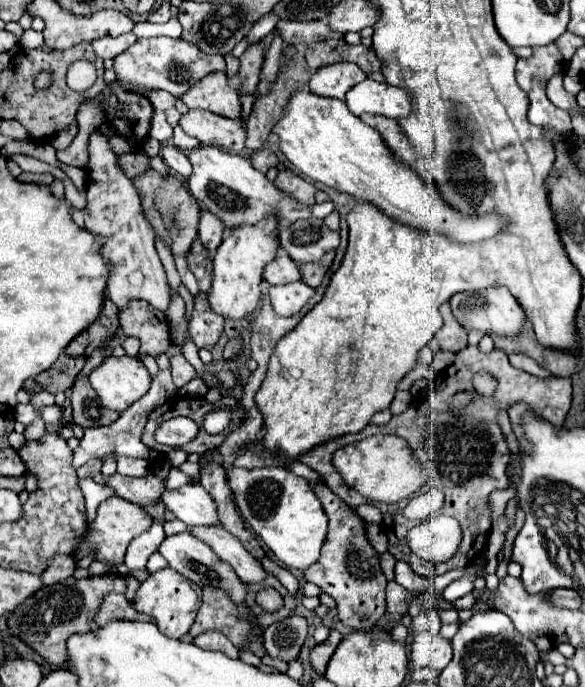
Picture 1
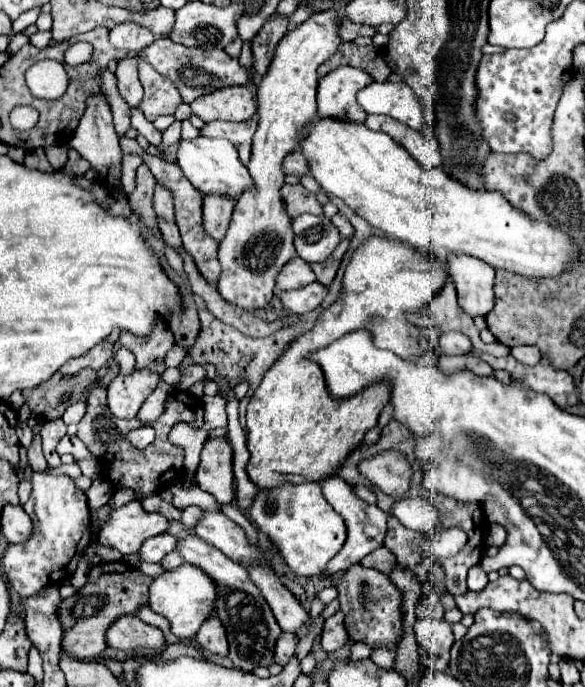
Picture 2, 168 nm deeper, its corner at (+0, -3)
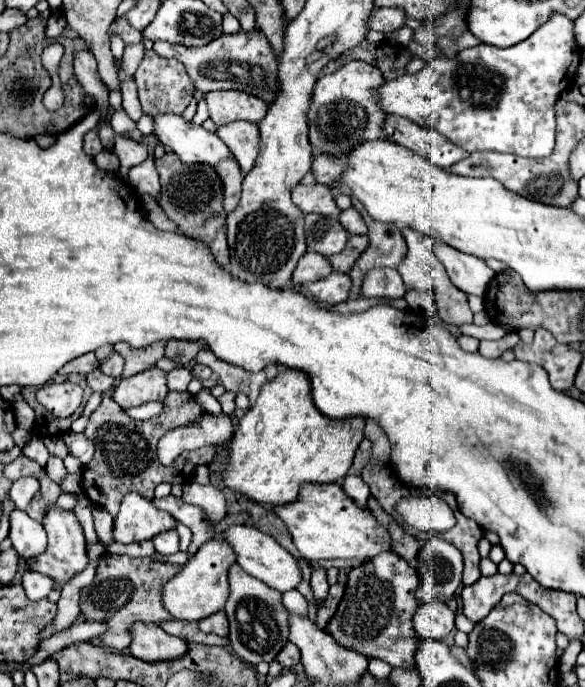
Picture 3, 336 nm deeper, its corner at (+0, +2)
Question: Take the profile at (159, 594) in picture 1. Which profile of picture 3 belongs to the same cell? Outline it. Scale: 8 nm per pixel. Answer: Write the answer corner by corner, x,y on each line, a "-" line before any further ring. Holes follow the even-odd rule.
211,539
207,541
195,557
181,569
177,577
167,581
163,587
163,605
165,609
181,621
201,621
225,607
229,597
229,583
227,583
227,569
237,561
235,551
225,539

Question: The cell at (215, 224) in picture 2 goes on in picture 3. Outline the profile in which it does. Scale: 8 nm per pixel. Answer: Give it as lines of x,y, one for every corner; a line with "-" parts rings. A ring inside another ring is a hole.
227,157
227,161
219,161
217,165
217,173
223,181
223,187
225,187
225,211
233,211
235,205
239,203
239,197
241,197
241,183
243,183
243,171
239,169
235,157

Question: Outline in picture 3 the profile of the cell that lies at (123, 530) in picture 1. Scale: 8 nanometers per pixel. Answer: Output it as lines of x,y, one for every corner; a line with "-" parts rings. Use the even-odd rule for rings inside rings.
127,493
121,501
121,511
115,517
115,541
135,543
153,539
155,535
169,531
177,521
167,513
157,509
149,499
139,493

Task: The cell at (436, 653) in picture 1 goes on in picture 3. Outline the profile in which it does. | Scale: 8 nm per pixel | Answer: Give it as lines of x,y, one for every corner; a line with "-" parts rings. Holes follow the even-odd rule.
431,601
419,605
413,615
413,629
421,639
447,639
455,627
455,611
443,601

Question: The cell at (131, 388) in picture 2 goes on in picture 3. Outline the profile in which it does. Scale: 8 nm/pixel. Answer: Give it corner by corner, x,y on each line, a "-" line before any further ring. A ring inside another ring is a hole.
151,367
129,379
123,379
115,389
113,399
121,407
139,407
149,401
163,401
167,393
167,373

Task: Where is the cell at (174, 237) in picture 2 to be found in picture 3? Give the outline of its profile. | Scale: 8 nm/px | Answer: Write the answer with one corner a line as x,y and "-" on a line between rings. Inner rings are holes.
147,157
143,163
129,169
129,181
131,181
131,185
135,187
135,191
139,195
149,193
151,197
157,199
157,195
159,195
159,177
157,177
157,169
155,169
151,157

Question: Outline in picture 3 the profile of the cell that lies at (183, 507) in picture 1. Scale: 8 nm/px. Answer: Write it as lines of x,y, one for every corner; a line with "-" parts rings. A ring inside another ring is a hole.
233,525
225,531
225,539
233,545
233,549
237,553
237,563
249,575
267,583
271,589
277,589
277,591
285,593
285,591
297,589
297,585
301,583
303,573
301,573
301,567
299,567
297,559
287,549
283,549
271,535
261,533
253,525

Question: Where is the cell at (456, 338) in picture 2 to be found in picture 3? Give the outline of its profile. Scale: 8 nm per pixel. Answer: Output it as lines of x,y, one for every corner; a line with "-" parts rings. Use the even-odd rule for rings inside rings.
493,321
487,323
487,325
483,325
483,327
477,327
477,325
473,325
473,323
471,323
471,325
463,325
463,327
459,327
459,331
461,331
463,335
471,335
471,337
475,337
475,339
501,339
503,335
509,333
507,327
495,325

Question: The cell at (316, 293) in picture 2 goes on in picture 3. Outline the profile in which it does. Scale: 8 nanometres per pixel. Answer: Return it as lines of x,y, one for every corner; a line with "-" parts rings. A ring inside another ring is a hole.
333,271
329,277
325,277
325,279
321,279
321,281
307,283
305,289
307,289
307,293
309,293
313,299
317,299
319,303
337,305
337,303
347,301
347,297
349,297
351,277
349,277
349,273

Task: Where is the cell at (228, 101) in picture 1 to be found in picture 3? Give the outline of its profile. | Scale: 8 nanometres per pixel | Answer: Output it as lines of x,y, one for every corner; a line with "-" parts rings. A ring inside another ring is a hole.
211,91
205,95
213,123
227,125
233,121
259,123
267,113
267,103
243,91

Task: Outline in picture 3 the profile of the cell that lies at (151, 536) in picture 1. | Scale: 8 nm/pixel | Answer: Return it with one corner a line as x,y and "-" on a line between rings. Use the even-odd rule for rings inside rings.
175,529
171,531
165,531
165,533
159,533
155,539
153,539
153,545
155,549
161,553
161,555
173,555
179,551
179,535

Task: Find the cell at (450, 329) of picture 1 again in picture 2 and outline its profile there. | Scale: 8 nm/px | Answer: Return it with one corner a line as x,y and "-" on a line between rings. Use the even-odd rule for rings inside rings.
449,278
445,288
431,300
425,316
431,318
431,324
435,324
441,332
461,332
471,338
473,348
489,352
493,356
507,356
509,348
501,342
497,344
483,344
479,338
479,330
473,324
473,318
469,318
459,306
457,306
457,294
453,288
453,280

